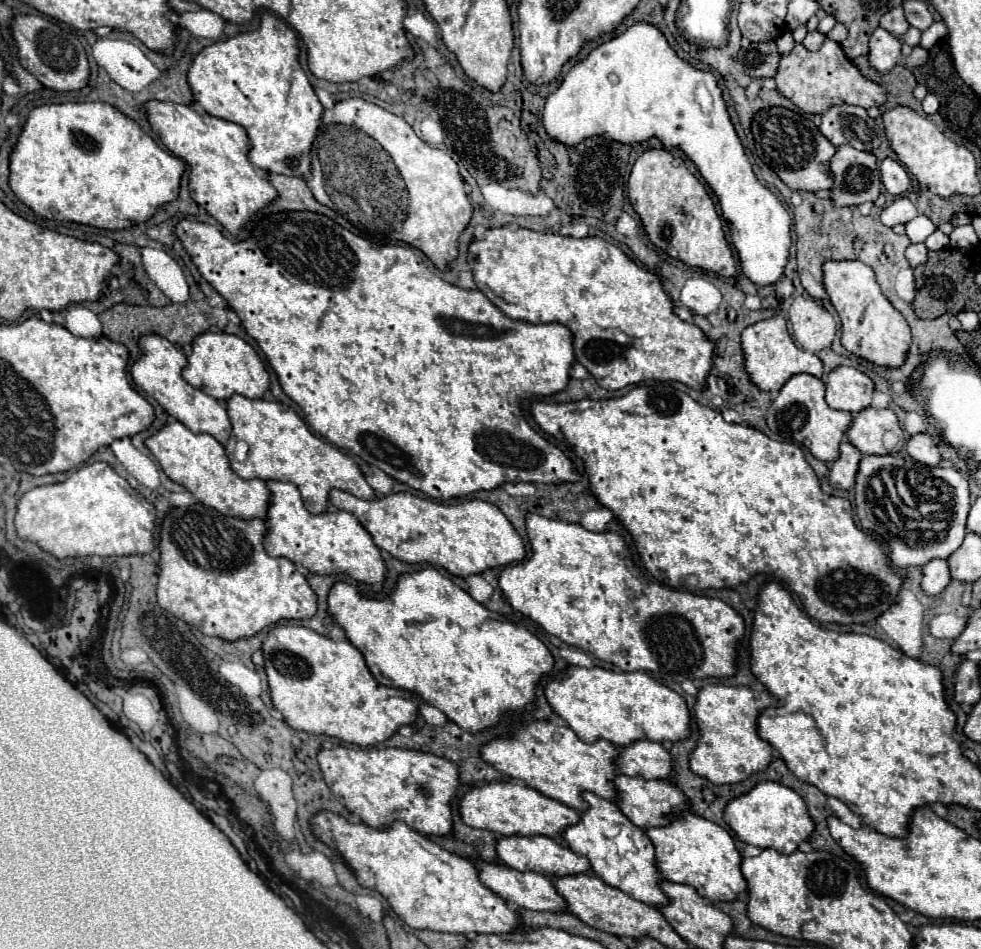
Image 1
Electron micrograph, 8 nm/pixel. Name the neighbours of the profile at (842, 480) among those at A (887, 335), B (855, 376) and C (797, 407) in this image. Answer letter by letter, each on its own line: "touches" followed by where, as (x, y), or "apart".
A: apart
B: apart
C: touches (839, 451)

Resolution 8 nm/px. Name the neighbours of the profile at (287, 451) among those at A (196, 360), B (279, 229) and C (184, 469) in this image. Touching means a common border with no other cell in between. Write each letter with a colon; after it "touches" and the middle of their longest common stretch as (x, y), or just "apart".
A: touches (245, 396)
B: touches (323, 437)
C: touches (236, 472)

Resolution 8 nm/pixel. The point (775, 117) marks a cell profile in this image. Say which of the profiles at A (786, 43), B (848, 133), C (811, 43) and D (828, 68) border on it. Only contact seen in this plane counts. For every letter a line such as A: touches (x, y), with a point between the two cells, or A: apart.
A: apart
B: touches (825, 136)
C: apart
D: touches (807, 114)

